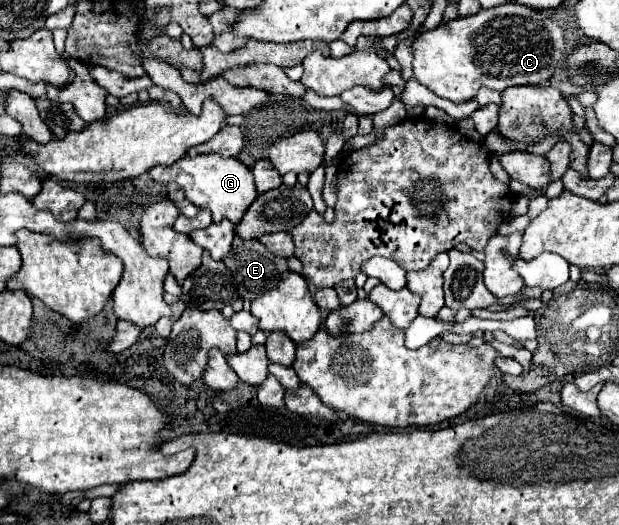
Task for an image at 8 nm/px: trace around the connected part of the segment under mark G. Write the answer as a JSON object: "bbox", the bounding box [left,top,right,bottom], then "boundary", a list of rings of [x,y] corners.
{"bbox":[149,154,257,224],"boundary":[[[217,154],[193,156],[193,158],[185,156],[185,158],[177,160],[173,166],[167,166],[167,168],[157,166],[157,168],[149,170],[149,174],[159,184],[169,184],[169,182],[179,184],[179,188],[185,190],[185,198],[191,204],[195,204],[197,208],[211,210],[213,222],[221,222],[223,218],[227,218],[233,224],[237,224],[241,220],[243,212],[249,208],[249,204],[257,196],[251,170],[237,158],[223,158]]]}

